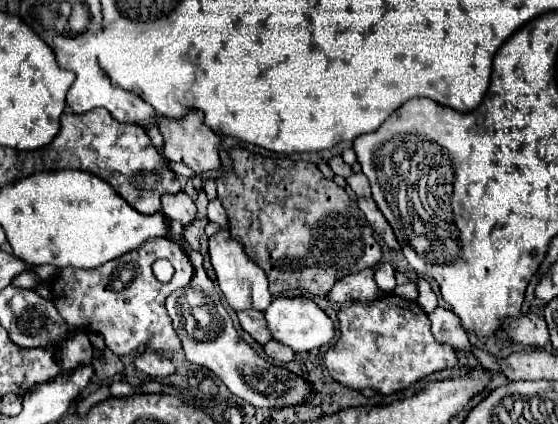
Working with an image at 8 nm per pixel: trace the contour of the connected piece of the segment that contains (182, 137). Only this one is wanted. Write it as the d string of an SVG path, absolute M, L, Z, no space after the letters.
M191 108L191 112L187 112L187 116L183 116L179 120L161 118L161 120L157 120L157 126L163 136L163 156L169 162L187 164L191 170L195 170L197 178L201 178L207 170L217 170L221 166L219 152L217 152L219 150L219 136L203 124L203 114L195 112L195 108Z

